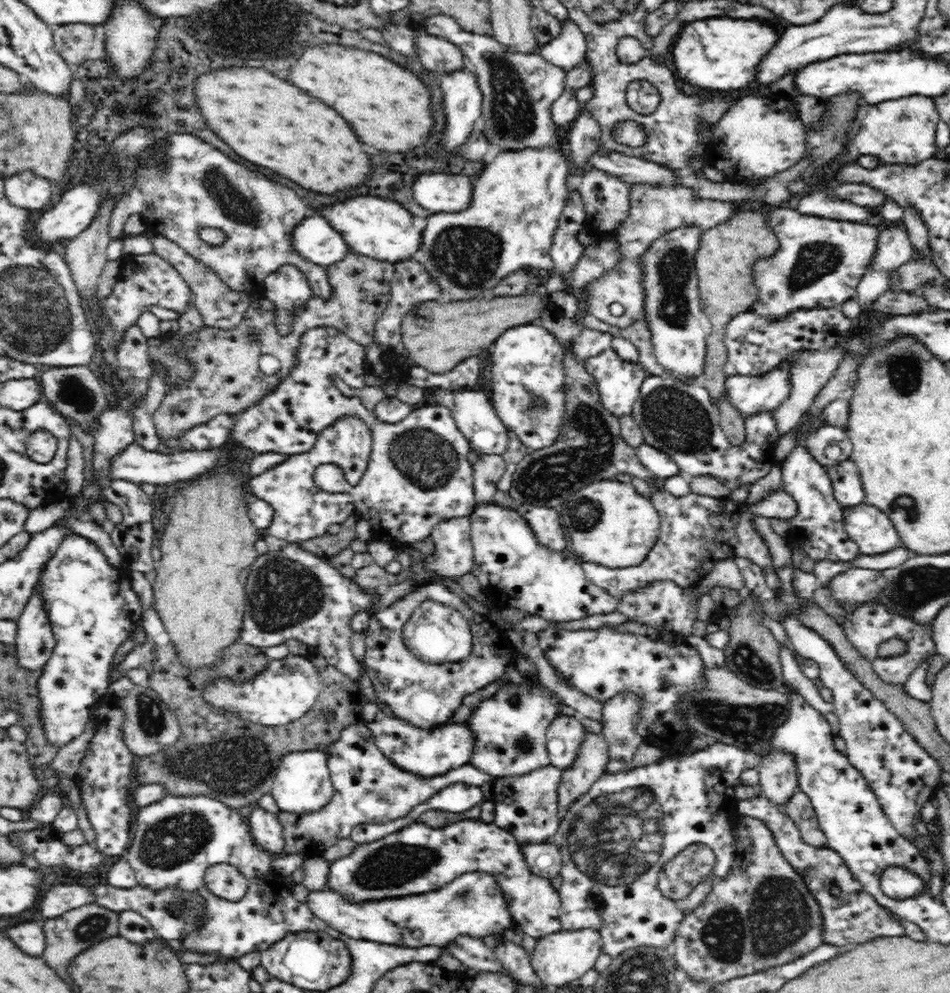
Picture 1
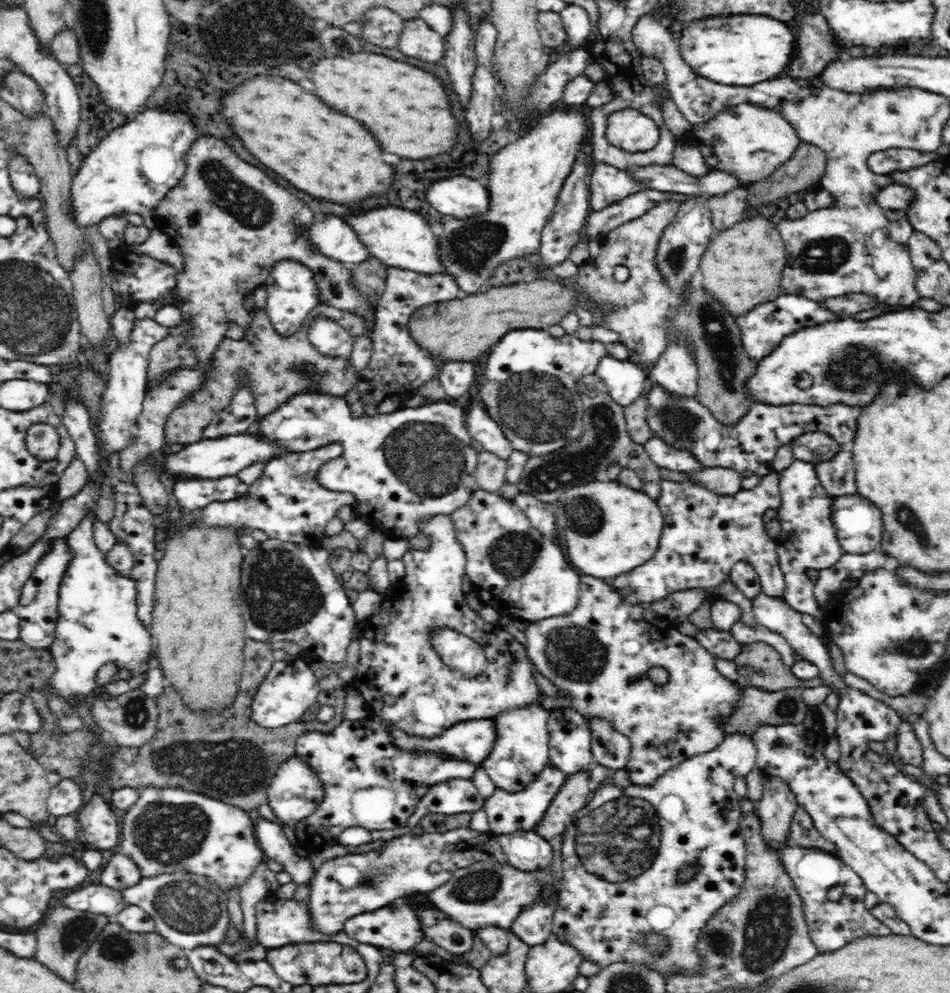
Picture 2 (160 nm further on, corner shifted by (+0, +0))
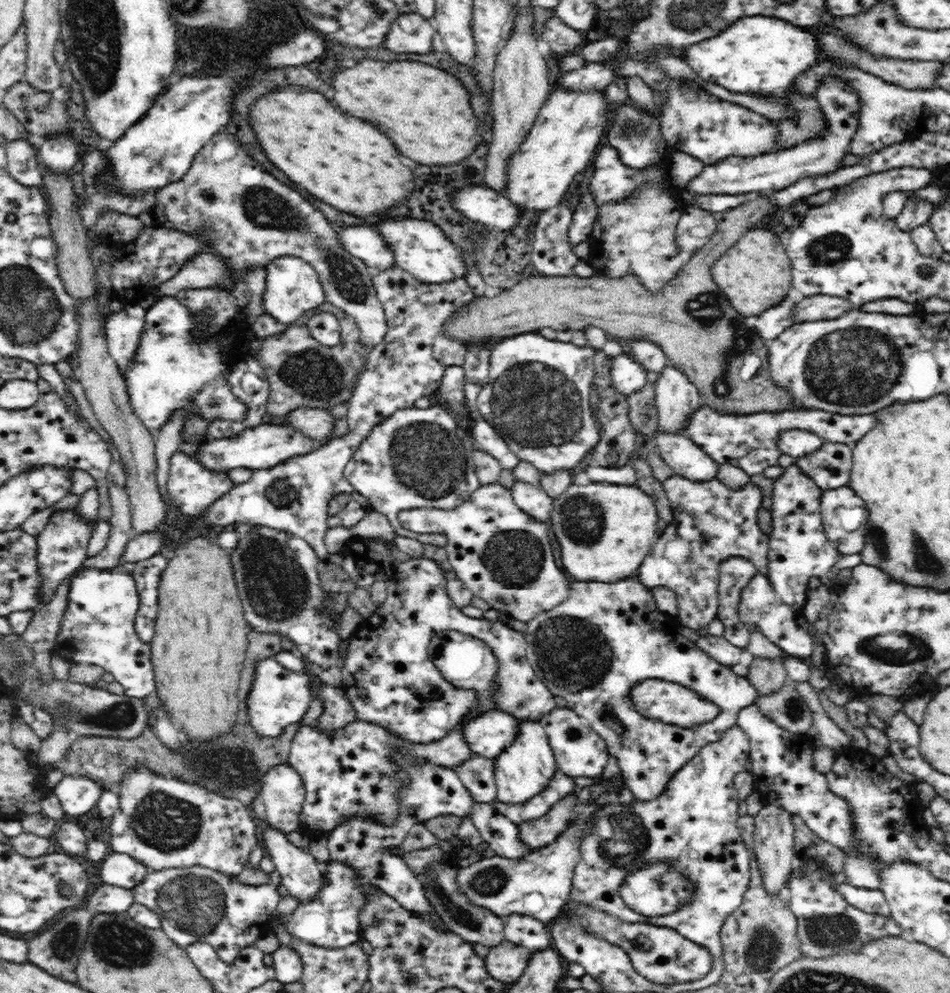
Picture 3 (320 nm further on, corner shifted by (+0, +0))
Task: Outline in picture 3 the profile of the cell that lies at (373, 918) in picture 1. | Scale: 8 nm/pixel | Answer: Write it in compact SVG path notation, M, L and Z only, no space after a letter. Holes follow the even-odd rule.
M621 774L610 779L594 779L592 784L578 791L577 805L573 807L574 816L555 842L529 852L522 858L511 859L495 855L491 858L483 857L468 868L460 867L456 875L456 885L460 892L471 904L488 909L496 916L520 914L549 924L558 916L570 896L574 872L580 859L582 839L591 834L592 820L602 807L612 806L608 804L608 797L611 794L618 795L625 787L627 784Z

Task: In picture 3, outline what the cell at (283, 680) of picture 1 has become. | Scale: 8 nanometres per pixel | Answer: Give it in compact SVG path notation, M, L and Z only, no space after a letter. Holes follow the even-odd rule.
M275 657L262 658L256 662L253 685L250 686L249 694L246 697L249 723L260 737L276 738L285 733L287 726L302 720L312 698L312 686L310 686L308 674L291 671L282 666Z

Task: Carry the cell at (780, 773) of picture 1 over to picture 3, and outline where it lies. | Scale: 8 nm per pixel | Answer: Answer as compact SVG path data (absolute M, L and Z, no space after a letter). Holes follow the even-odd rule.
M768 803L754 817L755 832L753 835L752 853L757 859L757 866L764 880L765 890L770 895L778 895L780 890L790 882L792 873L792 858L796 855L794 841L794 825L791 822L792 815L780 804Z

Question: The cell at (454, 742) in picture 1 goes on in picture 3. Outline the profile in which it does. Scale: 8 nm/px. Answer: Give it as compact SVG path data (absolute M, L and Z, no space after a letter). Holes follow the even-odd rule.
M495 708L465 723L463 740L476 756L495 759L511 745L519 730L519 722L522 719Z

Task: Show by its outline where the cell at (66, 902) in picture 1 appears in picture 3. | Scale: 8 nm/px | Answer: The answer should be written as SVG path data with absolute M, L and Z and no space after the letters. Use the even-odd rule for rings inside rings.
M102 882L100 888L92 892L92 896L86 898L85 908L91 909L93 913L108 914L108 912L124 912L134 904L131 889L116 887Z

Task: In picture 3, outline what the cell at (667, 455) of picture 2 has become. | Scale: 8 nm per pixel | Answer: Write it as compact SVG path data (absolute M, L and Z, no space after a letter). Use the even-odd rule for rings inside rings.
M658 431L654 437L659 458L666 462L673 475L694 481L717 478L720 466L686 434Z

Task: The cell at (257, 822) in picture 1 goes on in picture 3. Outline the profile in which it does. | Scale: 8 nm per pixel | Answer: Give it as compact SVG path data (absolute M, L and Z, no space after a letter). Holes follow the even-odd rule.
M266 828L264 832L264 846L268 850L268 856L272 859L275 865L275 870L280 873L281 886L286 887L288 895L294 897L298 904L307 903L319 893L320 888L323 887L324 872L321 864L316 862L316 859L306 852L302 852L300 848L296 848L288 842L287 836L281 831Z

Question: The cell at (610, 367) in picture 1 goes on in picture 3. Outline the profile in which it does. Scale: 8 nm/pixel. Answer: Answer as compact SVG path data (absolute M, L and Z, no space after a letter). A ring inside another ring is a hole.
M626 350L612 359L611 386L626 397L639 392L646 386L647 372Z

